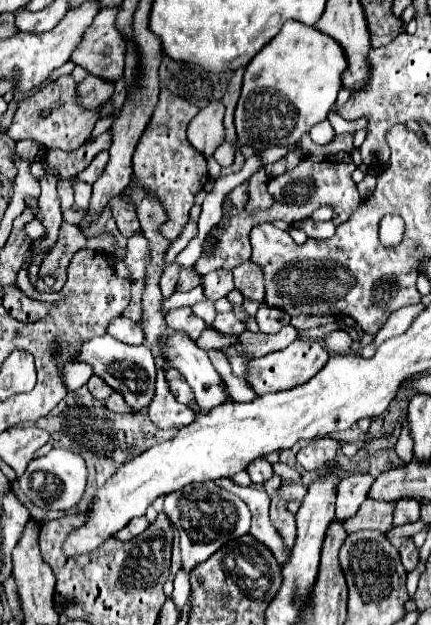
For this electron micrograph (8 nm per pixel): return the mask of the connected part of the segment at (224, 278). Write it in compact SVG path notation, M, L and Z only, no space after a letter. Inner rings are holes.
M226 269L210 271L210 273L206 273L206 275L200 279L200 287L204 289L206 299L216 301L216 299L220 299L220 297L226 297L226 295L234 289L232 273L226 273Z

